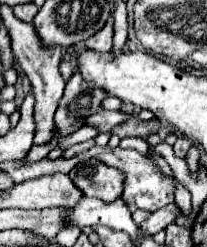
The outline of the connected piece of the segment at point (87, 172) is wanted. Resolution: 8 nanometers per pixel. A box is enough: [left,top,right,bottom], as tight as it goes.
[70,163,124,203]

